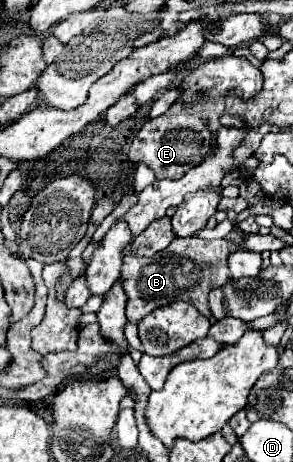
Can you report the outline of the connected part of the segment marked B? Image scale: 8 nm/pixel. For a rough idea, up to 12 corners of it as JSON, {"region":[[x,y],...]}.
{"region":[[175,239],[123,257],[127,321],[187,301],[209,319],[209,291],[231,281],[237,243]]}

